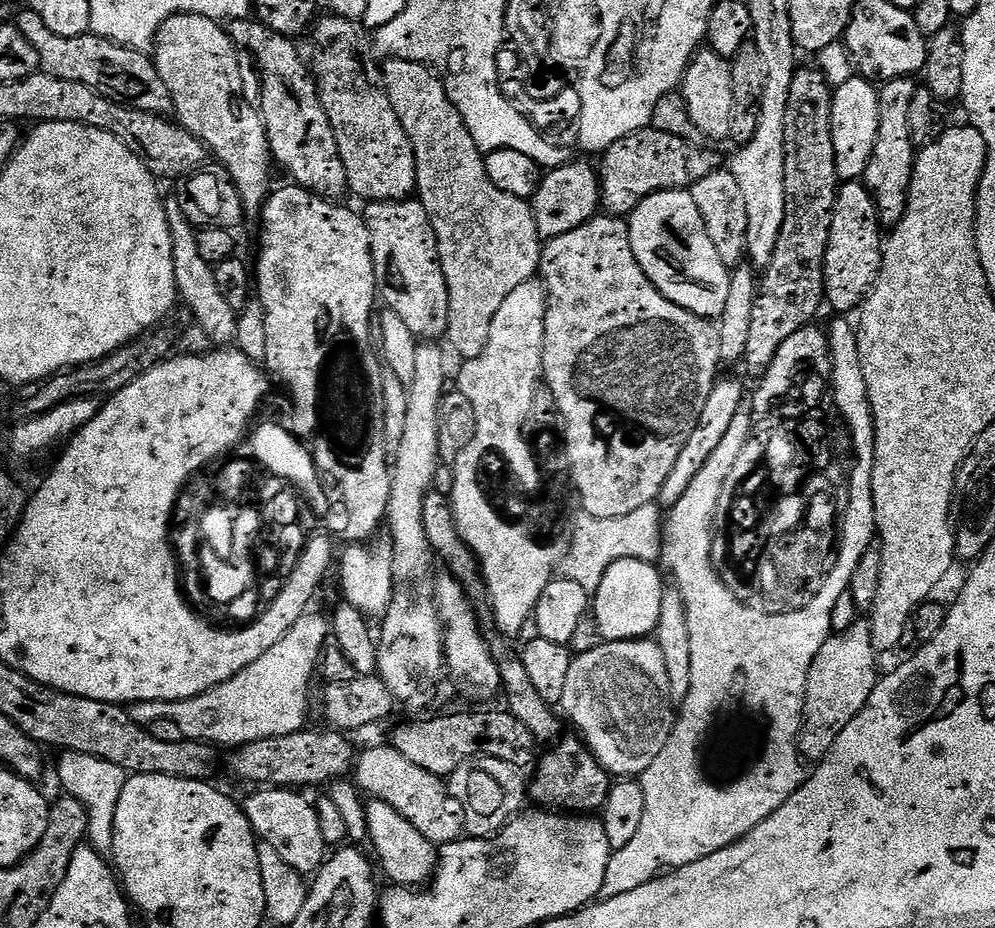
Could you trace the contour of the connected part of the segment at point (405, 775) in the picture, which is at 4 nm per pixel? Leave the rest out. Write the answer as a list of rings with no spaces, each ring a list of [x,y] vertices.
[[[391,746],[368,748],[365,752],[363,749],[356,761],[354,783],[365,797],[389,803],[434,845],[452,844],[465,835],[464,813],[449,792],[447,783],[422,770],[422,766],[414,766],[414,762],[402,758],[402,754]]]

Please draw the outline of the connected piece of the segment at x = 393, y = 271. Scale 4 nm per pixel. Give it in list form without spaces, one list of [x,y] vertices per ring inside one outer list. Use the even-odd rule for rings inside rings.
[[[419,198],[373,200],[363,209],[370,230],[376,290],[387,311],[398,314],[413,334],[424,342],[443,337],[448,331],[450,294],[440,265],[440,251],[426,206]],[[440,336],[440,337],[436,337]]]

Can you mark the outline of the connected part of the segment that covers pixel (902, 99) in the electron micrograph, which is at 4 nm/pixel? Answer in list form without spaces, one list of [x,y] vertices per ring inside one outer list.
[[[903,76],[897,80],[883,81],[879,89],[880,130],[862,180],[876,199],[880,223],[884,226],[899,224],[908,209],[908,187],[912,184],[912,171],[918,155],[918,149],[910,134],[910,104],[914,102],[917,87],[917,81],[913,77]]]

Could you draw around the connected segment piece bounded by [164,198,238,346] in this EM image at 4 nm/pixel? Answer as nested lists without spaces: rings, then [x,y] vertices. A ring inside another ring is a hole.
[[[179,199],[164,200],[166,218],[170,222],[170,242],[174,250],[174,282],[179,303],[193,311],[195,327],[204,331],[204,336],[212,346],[232,346],[238,338],[238,314],[226,303],[222,289],[218,287],[218,278],[214,265],[202,258],[198,250],[197,229],[182,214]]]

